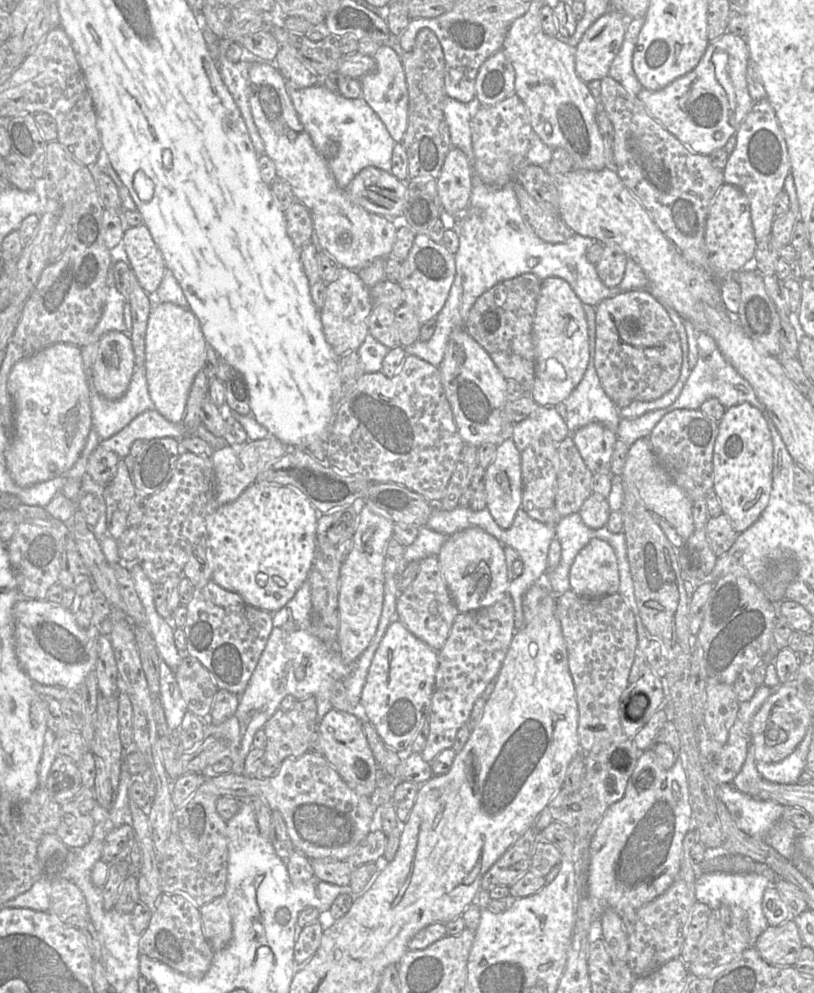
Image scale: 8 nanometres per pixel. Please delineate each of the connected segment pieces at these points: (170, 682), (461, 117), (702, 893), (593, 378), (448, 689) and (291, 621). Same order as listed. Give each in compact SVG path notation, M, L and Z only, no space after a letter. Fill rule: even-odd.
M161 661L160 663L160 695L165 718L170 730L181 726L183 717L187 712L186 703L181 695L180 688L176 681L174 672L169 666Z
M450 97L444 100L444 114L450 130L452 147L461 149L471 162L471 166L474 161L471 120L476 108L476 102L465 104Z
M710 872L700 873L695 882L695 897L698 902L717 910L722 905L735 905L746 914L749 930L749 947L755 947L759 936L769 927L763 912L762 900L765 890L773 886L765 876L751 872L746 874Z
M595 348L592 355L589 355L588 367L582 380L563 402L567 411L565 423L570 433L590 423L601 423L614 432L619 426L619 409L600 383L594 357Z
M509 594L490 607L459 613L449 637L438 652L438 668L429 710L429 735L422 759L431 763L437 755L453 746L458 730L468 722L476 700L496 679L516 632L514 604Z
M307 579L294 597L273 614L272 632L245 691L240 695L235 714L220 725L212 725L208 720L206 722L207 734L226 741L227 756L233 762L232 773L243 773L245 759L252 749L256 732L263 729L286 696L292 695L298 701L314 697L318 728L323 717L333 709L330 695L334 683L345 680L351 674L352 666L343 662L339 650L330 649L312 632L311 608L311 588ZM298 667L304 667L306 674L300 681L295 677Z

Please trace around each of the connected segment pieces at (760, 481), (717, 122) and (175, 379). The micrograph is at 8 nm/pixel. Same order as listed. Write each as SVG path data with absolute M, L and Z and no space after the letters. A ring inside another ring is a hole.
M748 402L726 409L718 421L713 473L713 490L720 501L722 512L730 519L737 533L747 530L767 507L773 480L771 432L761 411Z
M726 31L716 40L709 42L703 56L693 70L660 90L642 88L637 96L644 103L650 115L691 151L710 155L713 151L723 148L729 138L736 134L740 124L753 106L754 101L747 86L748 63L749 49L745 37ZM715 132L722 133L721 140L714 138Z
M161 303L151 308L146 330L145 369L148 392L157 410L166 420L182 422L189 390L196 374L203 369L207 341L201 325L189 308Z

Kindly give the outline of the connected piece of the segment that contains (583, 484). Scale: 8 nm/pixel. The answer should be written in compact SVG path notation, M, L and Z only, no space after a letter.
M571 435L557 446L559 471L555 506L563 518L579 512L583 502L593 493L593 474L585 465Z

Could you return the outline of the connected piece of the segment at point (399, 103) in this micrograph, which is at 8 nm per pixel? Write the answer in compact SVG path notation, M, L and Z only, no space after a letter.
M381 45L373 56L374 69L361 78L362 97L377 113L395 142L401 143L408 125L409 95L401 58L389 45Z

